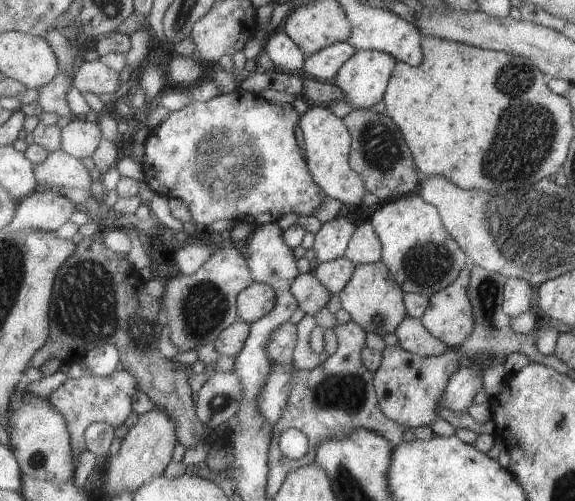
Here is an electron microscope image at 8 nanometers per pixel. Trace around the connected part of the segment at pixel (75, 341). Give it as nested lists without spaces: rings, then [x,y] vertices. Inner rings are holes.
[[[101,237],[81,239],[75,245],[75,251],[67,259],[63,259],[61,266],[55,273],[51,300],[49,301],[47,341],[29,359],[27,368],[39,369],[45,361],[52,359],[59,360],[62,367],[66,368],[74,362],[79,363],[87,351],[97,348],[101,343],[112,344],[119,351],[121,366],[137,381],[138,390],[149,397],[154,407],[175,421],[177,442],[185,449],[191,449],[195,447],[195,443],[201,441],[203,444],[212,444],[212,440],[216,437],[214,432],[203,426],[196,417],[191,389],[187,383],[188,377],[185,376],[181,365],[177,363],[178,359],[165,359],[162,353],[157,350],[157,341],[162,330],[162,326],[157,323],[157,314],[161,307],[162,296],[153,299],[147,294],[145,288],[145,281],[140,278],[133,265],[129,264],[125,254],[111,251],[105,247]]]

